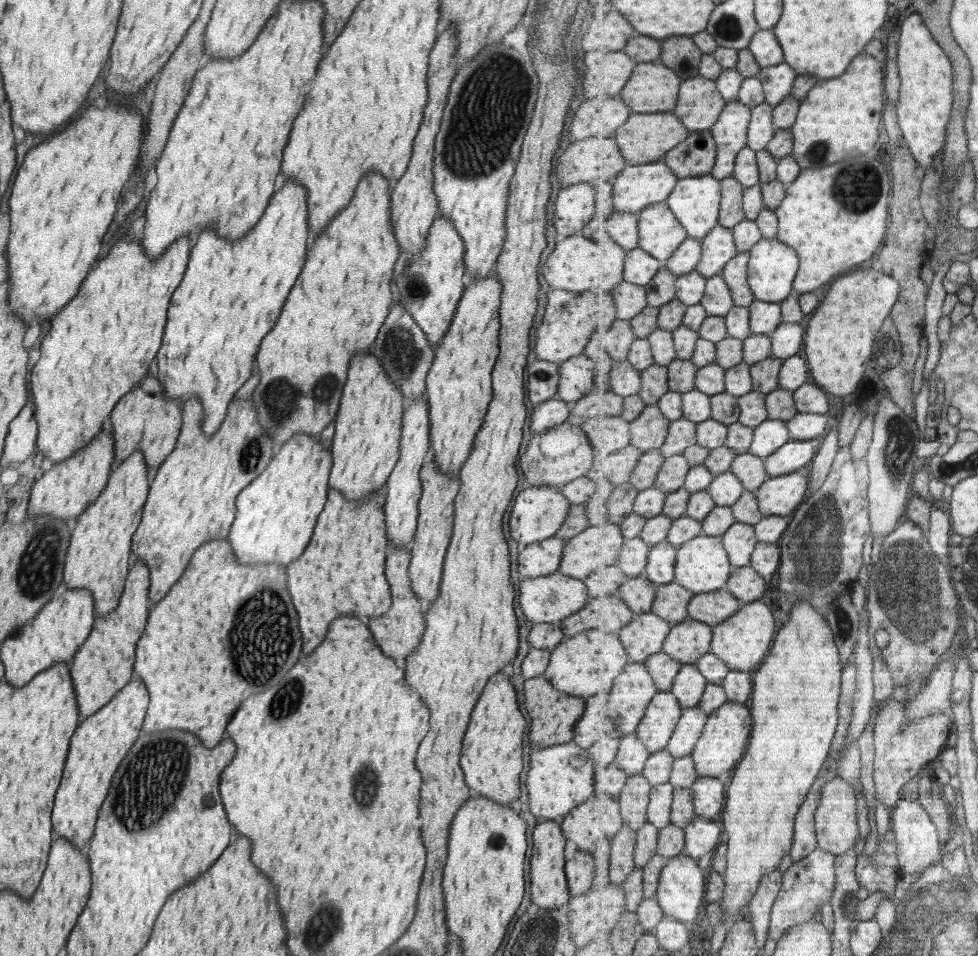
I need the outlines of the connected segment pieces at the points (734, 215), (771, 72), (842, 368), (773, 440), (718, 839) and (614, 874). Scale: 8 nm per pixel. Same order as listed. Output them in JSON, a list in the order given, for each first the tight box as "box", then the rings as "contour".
[{"box":[721,176,749,229],"contour":[[[736,176],[723,179],[723,185],[724,200],[721,224],[733,229],[749,219],[749,214],[745,209],[745,192],[748,186]]]},{"box":[757,61,799,104],"contour":[[[788,61],[778,66],[764,67],[757,76],[764,81],[767,101],[770,104],[782,104],[793,94],[799,72]]]},{"box":[806,268,902,396],"contour":[[[874,268],[840,276],[829,286],[808,328],[806,339],[813,381],[838,396],[854,394],[860,388],[860,382],[869,372],[870,360],[876,354],[878,336],[901,299],[902,291],[900,280]]]},{"box":[752,419,795,457],"contour":[[[769,419],[756,428],[752,453],[769,457],[776,454],[784,445],[795,440],[788,421]]]},{"box":[685,814,725,860],"contour":[[[699,814],[697,819],[685,828],[687,830],[687,855],[700,860],[712,854],[722,844],[725,827]]]},{"box":[607,826,639,884],"contour":[[[626,826],[614,838],[613,855],[607,862],[610,865],[609,877],[616,884],[623,884],[630,876],[639,870],[637,848],[639,846],[639,831]]]}]

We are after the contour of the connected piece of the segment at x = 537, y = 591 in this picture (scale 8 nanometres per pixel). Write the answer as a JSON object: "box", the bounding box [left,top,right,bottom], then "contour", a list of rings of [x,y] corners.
{"box":[520,571,590,624],"contour":[[[557,571],[548,576],[522,579],[520,583],[520,610],[533,624],[561,622],[578,612],[590,600],[583,581]]]}

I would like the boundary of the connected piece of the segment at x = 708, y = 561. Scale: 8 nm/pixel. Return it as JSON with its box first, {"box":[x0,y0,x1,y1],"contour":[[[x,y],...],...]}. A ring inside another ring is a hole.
{"box":[677,534,740,593],"contour":[[[705,534],[679,547],[677,582],[697,593],[710,593],[726,588],[733,574],[740,566],[733,563],[729,550],[724,544],[724,535]]]}

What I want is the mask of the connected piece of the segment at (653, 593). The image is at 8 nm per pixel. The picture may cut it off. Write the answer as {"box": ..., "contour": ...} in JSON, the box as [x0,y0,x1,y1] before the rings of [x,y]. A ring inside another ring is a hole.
{"box":[620,575,662,614],"contour":[[[640,575],[627,582],[621,588],[620,595],[639,614],[646,614],[647,612],[654,612],[661,588],[662,584],[654,582],[647,575]]]}

